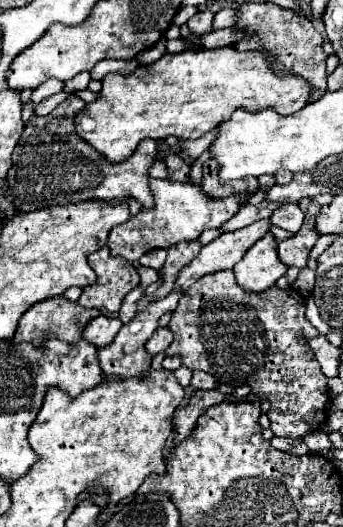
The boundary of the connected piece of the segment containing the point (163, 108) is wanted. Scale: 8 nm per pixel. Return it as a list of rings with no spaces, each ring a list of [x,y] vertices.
[[[228,45],[222,49],[194,49],[178,55],[166,53],[156,63],[138,65],[138,69],[128,75],[108,73],[102,77],[102,91],[98,93],[96,101],[88,103],[86,109],[76,115],[76,133],[102,157],[106,157],[108,163],[122,163],[136,151],[142,139],[162,141],[168,135],[178,139],[198,139],[218,127],[222,121],[228,121],[236,109],[246,109],[250,113],[274,109],[280,115],[292,115],[300,111],[310,97],[308,83],[292,75],[276,77],[270,65],[272,57],[264,57],[264,53],[236,53]]]

